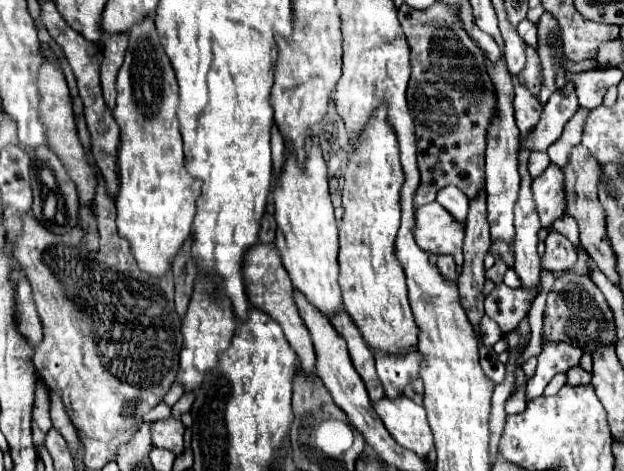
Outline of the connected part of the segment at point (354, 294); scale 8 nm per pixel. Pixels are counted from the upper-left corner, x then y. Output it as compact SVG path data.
M382 103L372 111L366 129L360 131L360 141L348 153L344 191L342 191L342 207L344 217L340 223L340 287L344 309L354 319L362 337L370 347L380 351L402 351L418 341L418 327L414 323L414 315L408 303L408 287L402 265L396 261L396 233L400 227L400 189L402 189L402 167L400 167L400 147L396 141L396 131L388 121L388 107Z

